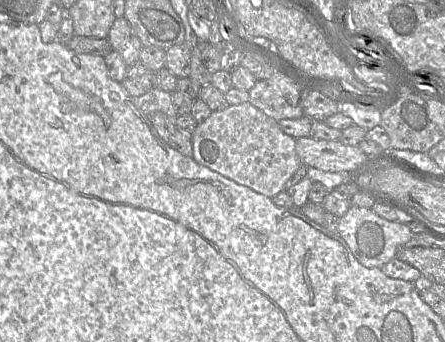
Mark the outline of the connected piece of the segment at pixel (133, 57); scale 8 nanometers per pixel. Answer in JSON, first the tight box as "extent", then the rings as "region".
{"extent":[107,18,143,66],"region":[[[116,18],[107,37],[113,52],[119,53],[127,66],[139,62],[143,48],[129,22],[124,18]]]}

